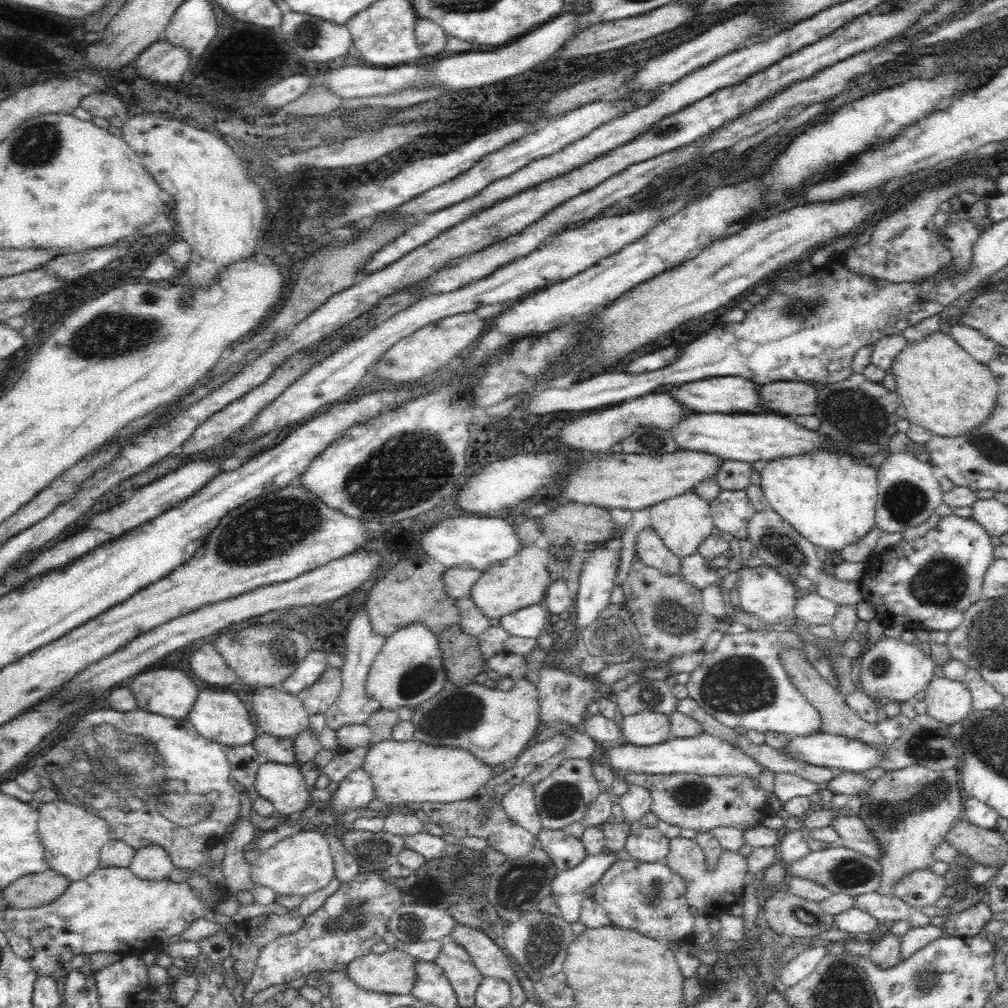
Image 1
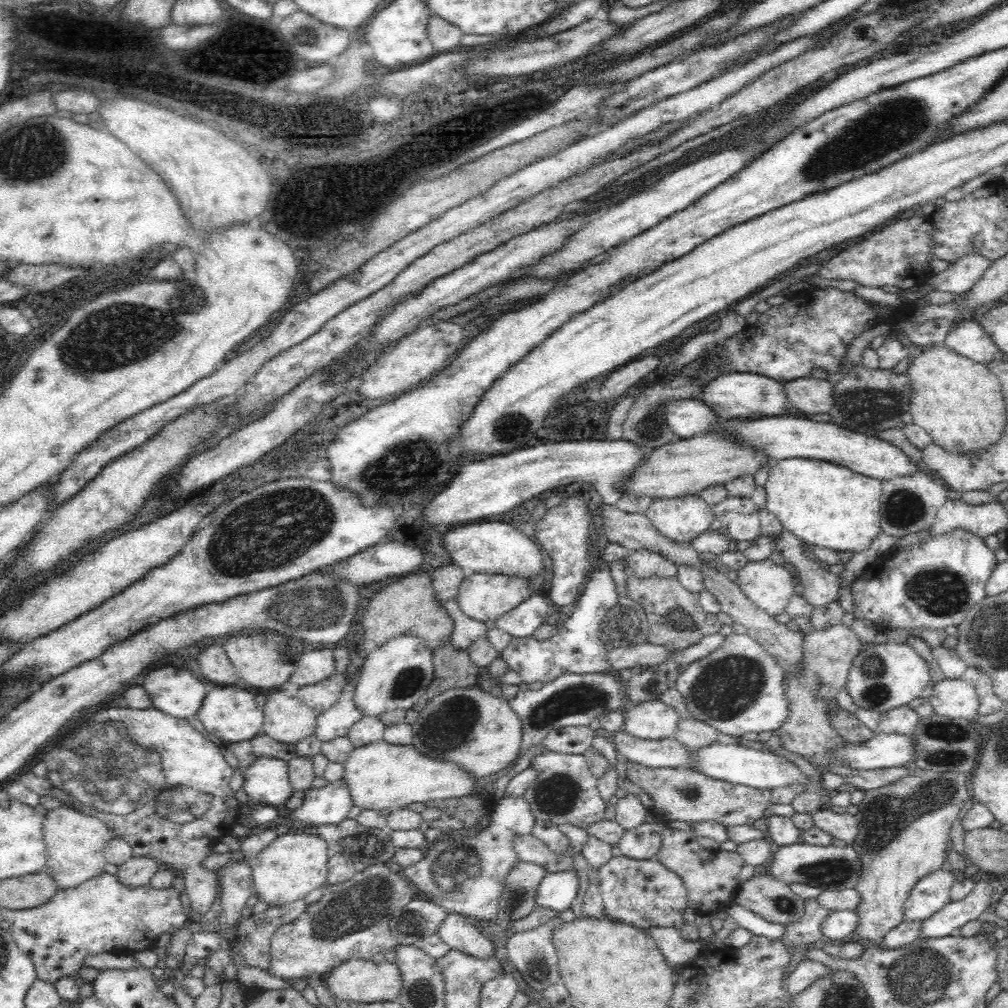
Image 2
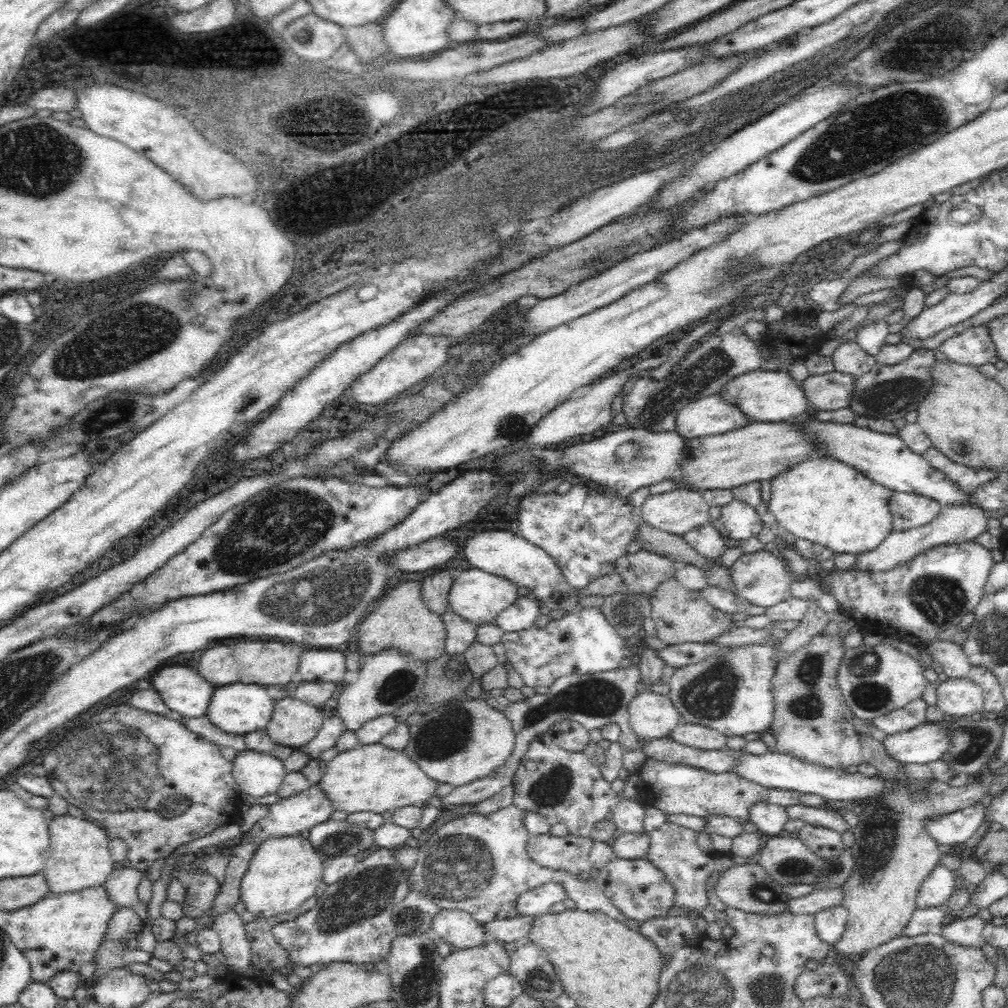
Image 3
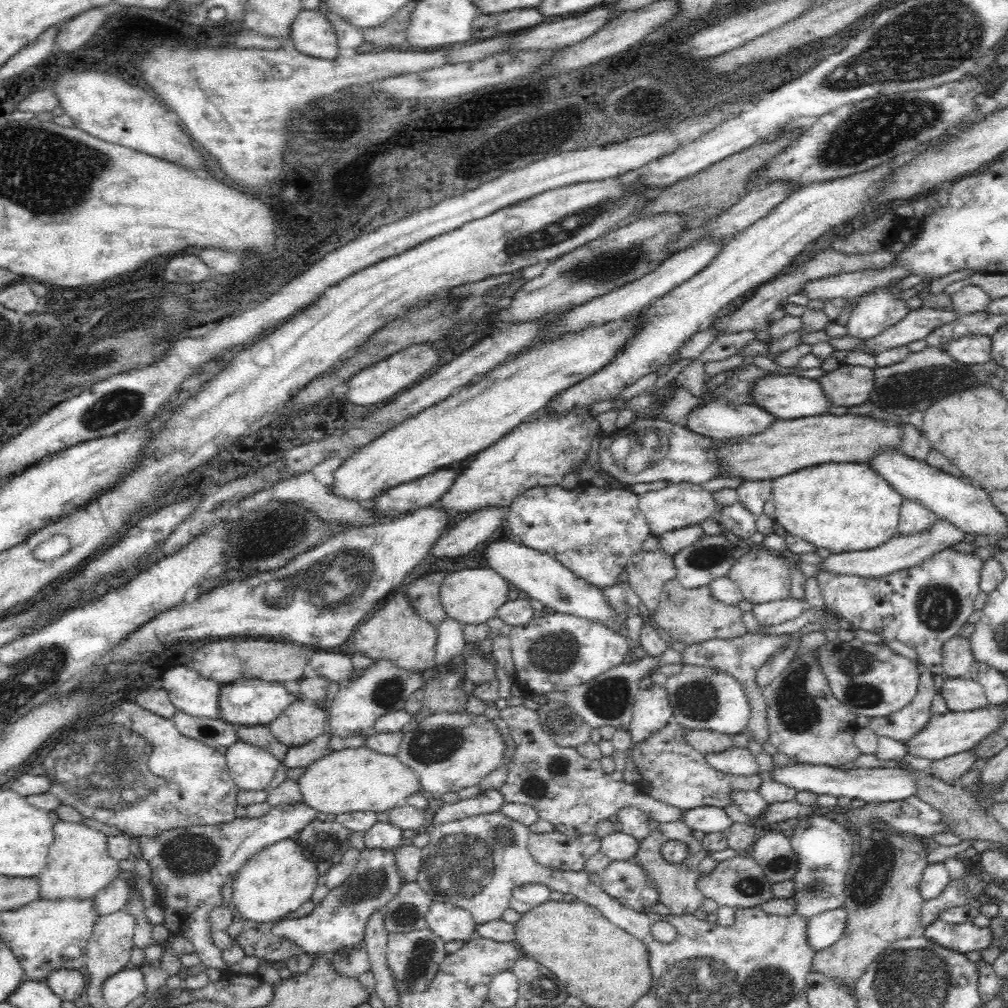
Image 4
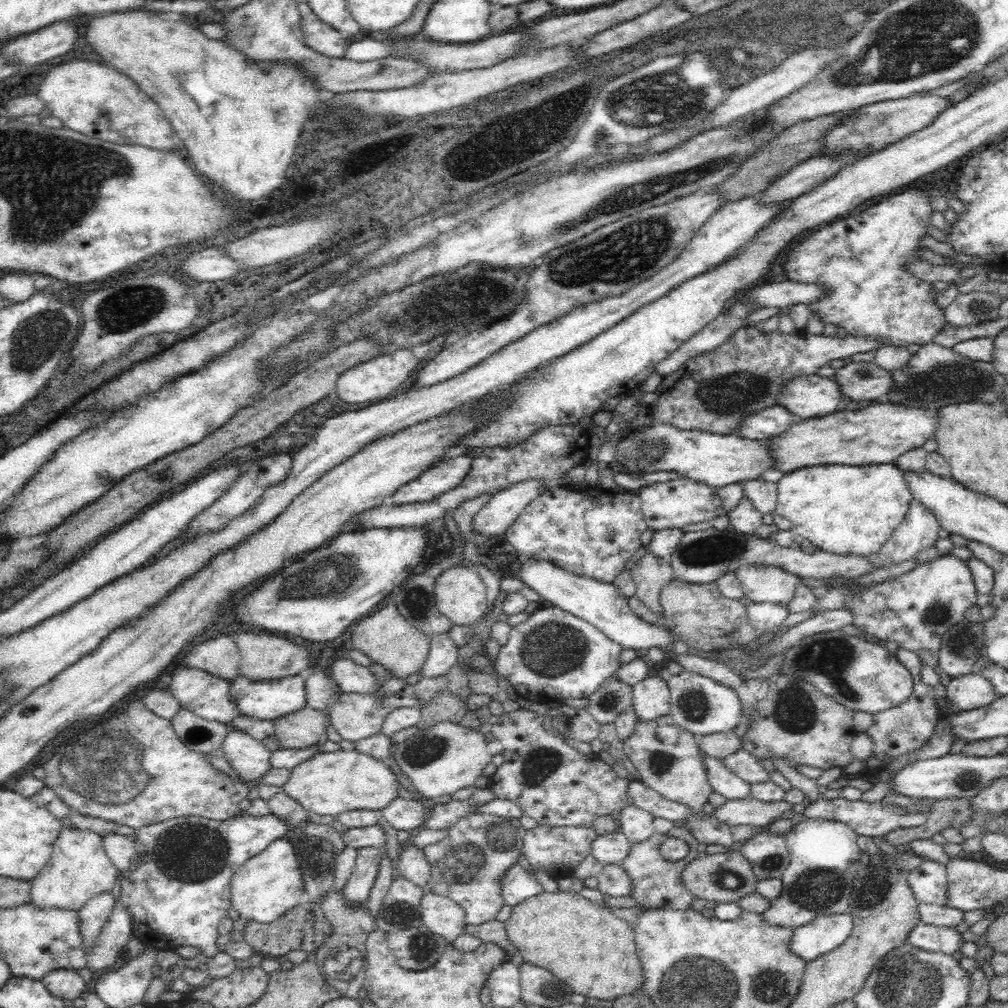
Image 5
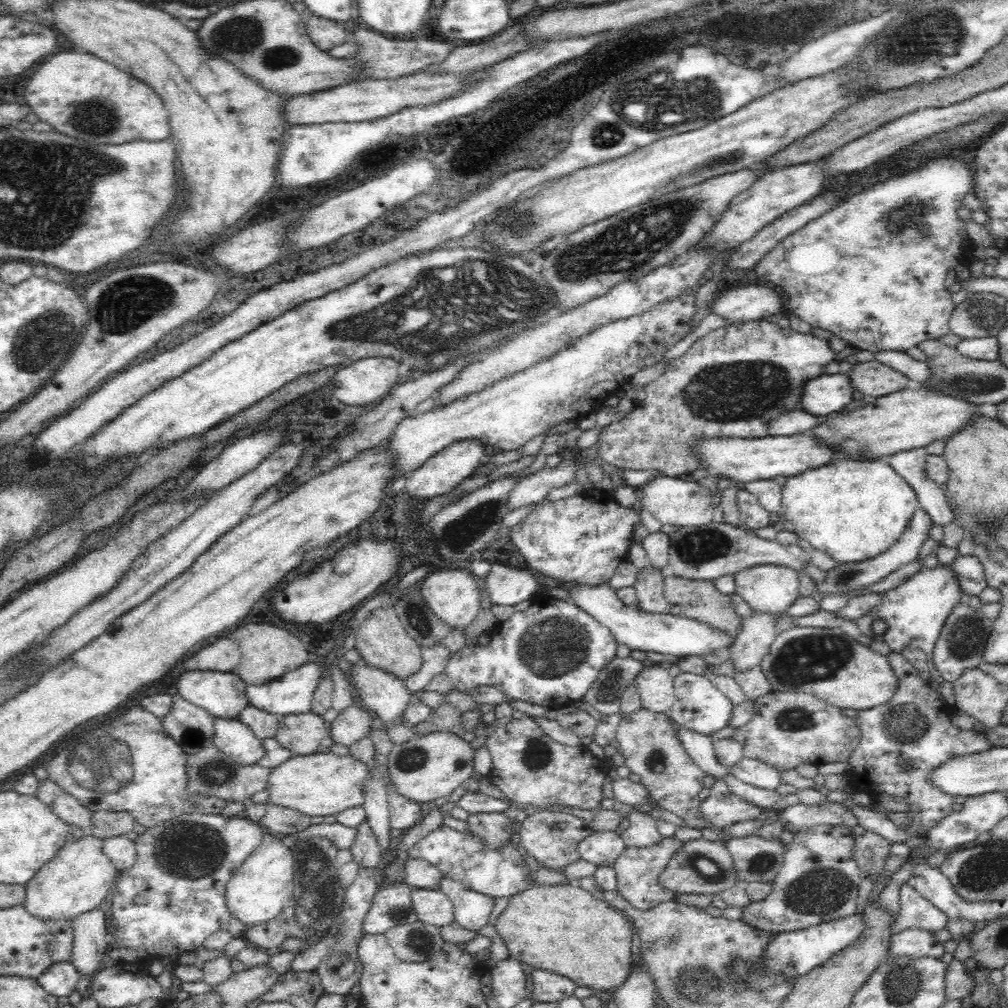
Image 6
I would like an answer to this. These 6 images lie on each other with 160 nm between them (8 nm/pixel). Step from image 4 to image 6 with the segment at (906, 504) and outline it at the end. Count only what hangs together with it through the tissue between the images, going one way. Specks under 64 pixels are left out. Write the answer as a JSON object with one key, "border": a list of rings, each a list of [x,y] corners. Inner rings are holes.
{"border":[[[918,507],[917,511],[913,514],[913,519],[904,534],[902,534],[900,540],[896,542],[893,546],[890,546],[889,550],[882,552],[879,556],[875,558],[861,561],[861,562],[837,562],[831,570],[826,571],[826,577],[820,582],[815,582],[815,588],[811,594],[811,598],[819,600],[824,597],[824,595],[842,595],[843,593],[849,594],[853,597],[854,594],[862,592],[864,588],[868,586],[874,586],[876,582],[882,581],[888,574],[893,574],[898,568],[913,562],[919,556],[922,544],[927,540],[928,530],[932,528],[933,522],[928,513],[924,512],[922,508]]]}

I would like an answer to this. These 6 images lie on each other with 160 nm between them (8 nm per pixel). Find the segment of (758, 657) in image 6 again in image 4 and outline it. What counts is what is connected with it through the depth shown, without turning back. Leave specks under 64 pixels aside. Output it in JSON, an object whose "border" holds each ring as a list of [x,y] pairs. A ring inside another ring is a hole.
{"border":[[[786,598],[783,600],[755,604],[752,613],[761,625],[773,626],[796,618],[811,605],[805,600]]]}

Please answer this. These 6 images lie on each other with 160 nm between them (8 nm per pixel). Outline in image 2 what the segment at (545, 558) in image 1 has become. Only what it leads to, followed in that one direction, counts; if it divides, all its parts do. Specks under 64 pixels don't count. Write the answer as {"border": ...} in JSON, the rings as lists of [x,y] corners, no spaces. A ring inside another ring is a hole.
{"border":[[[469,572],[460,584],[456,600],[463,614],[478,622],[486,623],[500,619],[506,612],[519,606],[532,594],[535,593],[528,588],[527,579],[502,574],[488,575]]]}

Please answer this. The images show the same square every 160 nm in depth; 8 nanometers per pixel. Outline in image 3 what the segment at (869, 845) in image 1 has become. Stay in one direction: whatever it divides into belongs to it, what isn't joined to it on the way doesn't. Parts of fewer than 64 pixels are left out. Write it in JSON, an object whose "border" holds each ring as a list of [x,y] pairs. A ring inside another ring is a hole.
{"border":[[[792,804],[785,806],[786,815],[789,819],[799,819],[805,824],[811,823],[814,825],[824,826],[838,831],[840,834],[849,830],[849,825],[844,821],[843,811],[837,809],[822,807],[804,806],[803,804]]]}

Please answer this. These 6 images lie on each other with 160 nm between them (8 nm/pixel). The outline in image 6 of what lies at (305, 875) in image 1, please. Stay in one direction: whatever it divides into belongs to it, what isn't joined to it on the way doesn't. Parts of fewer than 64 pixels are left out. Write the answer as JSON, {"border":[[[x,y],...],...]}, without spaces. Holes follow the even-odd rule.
{"border":[[[266,832],[261,845],[228,879],[224,898],[230,916],[239,920],[245,928],[276,918],[280,910],[293,901],[294,863],[291,847]]]}

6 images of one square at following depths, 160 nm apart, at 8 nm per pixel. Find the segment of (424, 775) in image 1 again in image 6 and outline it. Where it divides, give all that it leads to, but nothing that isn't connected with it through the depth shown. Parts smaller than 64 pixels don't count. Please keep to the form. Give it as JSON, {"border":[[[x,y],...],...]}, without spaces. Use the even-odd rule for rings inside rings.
{"border":[[[315,752],[308,755],[293,754],[282,764],[270,768],[266,790],[267,803],[298,810],[310,816],[338,814],[346,808],[360,806],[364,802],[362,782],[368,774],[368,765],[348,754],[336,756],[332,753]]]}

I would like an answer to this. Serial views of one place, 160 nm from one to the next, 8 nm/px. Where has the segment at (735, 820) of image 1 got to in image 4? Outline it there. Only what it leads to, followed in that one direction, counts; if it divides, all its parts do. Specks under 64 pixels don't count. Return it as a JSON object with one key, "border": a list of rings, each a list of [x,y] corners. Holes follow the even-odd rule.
{"border":[[[676,720],[656,730],[648,738],[632,744],[629,749],[641,779],[638,787],[652,798],[670,806],[686,810],[696,806],[724,808],[730,804],[730,790],[758,790],[762,775],[734,776],[716,770],[705,756],[685,741],[685,728]]]}

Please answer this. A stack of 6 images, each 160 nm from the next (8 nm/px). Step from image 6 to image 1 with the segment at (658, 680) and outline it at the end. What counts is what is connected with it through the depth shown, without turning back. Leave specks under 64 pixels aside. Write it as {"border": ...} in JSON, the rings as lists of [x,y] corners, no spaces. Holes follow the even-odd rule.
{"border":[[[652,709],[619,718],[623,738],[638,746],[652,746],[666,742],[671,736],[668,714]]]}

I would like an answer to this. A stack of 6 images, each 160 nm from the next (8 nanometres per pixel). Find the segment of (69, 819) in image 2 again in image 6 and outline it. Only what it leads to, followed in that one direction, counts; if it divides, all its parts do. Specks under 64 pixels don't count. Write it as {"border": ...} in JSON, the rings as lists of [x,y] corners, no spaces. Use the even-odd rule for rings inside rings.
{"border":[[[96,836],[66,841],[54,858],[25,884],[24,908],[44,921],[73,919],[79,914],[106,907],[120,871],[102,852],[103,840]]]}

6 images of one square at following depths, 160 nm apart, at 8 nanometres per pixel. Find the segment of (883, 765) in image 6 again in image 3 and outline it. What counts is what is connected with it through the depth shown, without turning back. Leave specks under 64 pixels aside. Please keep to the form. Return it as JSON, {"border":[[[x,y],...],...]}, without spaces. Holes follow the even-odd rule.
{"border":[[[920,697],[902,708],[873,718],[870,723],[887,735],[896,734],[924,724],[927,721],[926,708],[928,704]]]}

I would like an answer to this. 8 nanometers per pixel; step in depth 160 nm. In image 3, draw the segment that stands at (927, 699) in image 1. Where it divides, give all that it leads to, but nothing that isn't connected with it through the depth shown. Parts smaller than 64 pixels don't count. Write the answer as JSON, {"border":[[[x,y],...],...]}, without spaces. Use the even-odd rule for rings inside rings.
{"border":[[[967,677],[939,683],[937,693],[937,706],[946,716],[968,716],[984,708],[982,688]]]}

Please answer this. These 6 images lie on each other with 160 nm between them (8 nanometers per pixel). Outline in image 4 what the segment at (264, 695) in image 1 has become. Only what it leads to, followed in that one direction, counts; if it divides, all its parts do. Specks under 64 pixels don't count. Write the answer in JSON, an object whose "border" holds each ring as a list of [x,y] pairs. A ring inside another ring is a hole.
{"border":[[[300,699],[267,724],[272,734],[287,747],[297,747],[314,740],[327,726],[326,709]]]}

